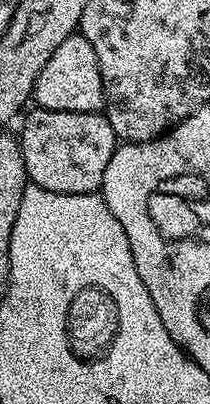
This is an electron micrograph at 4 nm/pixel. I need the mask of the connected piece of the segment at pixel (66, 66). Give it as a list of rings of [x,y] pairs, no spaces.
[[[72,33],[61,47],[57,47],[37,75],[33,101],[38,108],[53,111],[81,111],[82,113],[98,113],[104,108],[103,84],[101,71],[97,63],[97,55],[82,33]]]

